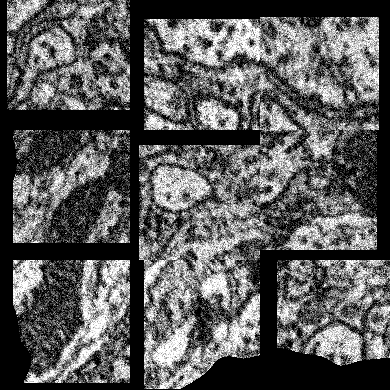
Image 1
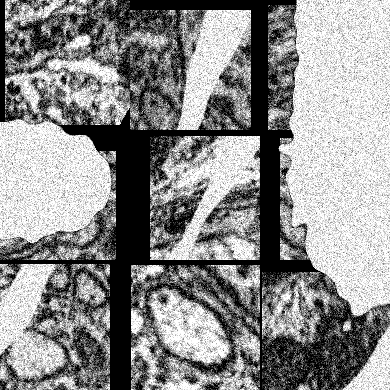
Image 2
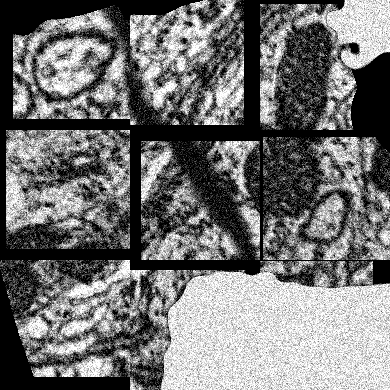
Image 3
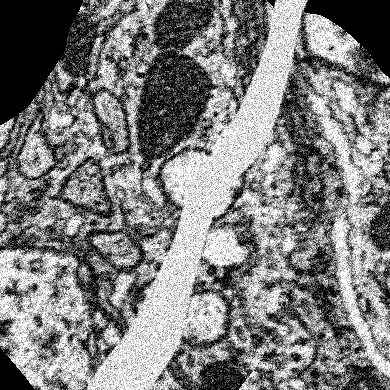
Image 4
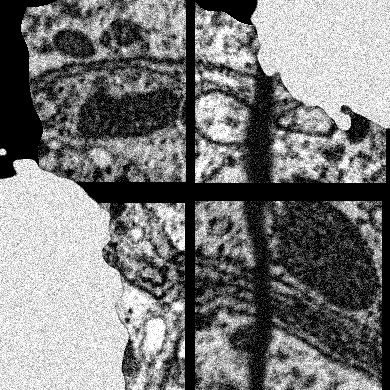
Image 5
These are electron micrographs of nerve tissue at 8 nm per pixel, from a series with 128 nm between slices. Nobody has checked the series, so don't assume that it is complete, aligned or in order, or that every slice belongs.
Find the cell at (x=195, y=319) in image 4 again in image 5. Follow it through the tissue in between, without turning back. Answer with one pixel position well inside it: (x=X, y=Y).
(x=221, y=118)

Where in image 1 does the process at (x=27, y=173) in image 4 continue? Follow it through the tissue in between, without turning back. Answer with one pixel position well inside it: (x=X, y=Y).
(x=57, y=47)

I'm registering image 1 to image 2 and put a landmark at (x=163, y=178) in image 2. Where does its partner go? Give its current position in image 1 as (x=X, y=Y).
(x=85, y=317)

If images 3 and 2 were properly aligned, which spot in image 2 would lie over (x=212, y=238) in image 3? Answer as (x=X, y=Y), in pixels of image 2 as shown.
(x=141, y=376)

